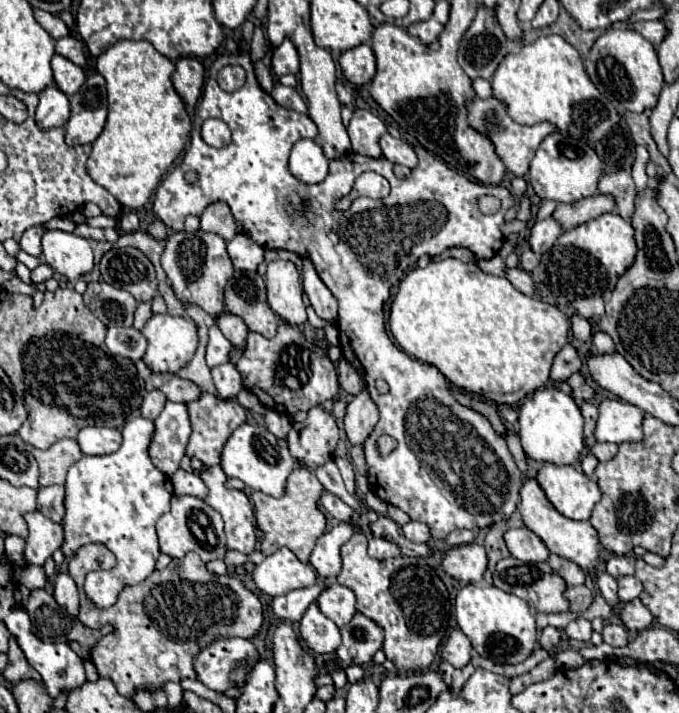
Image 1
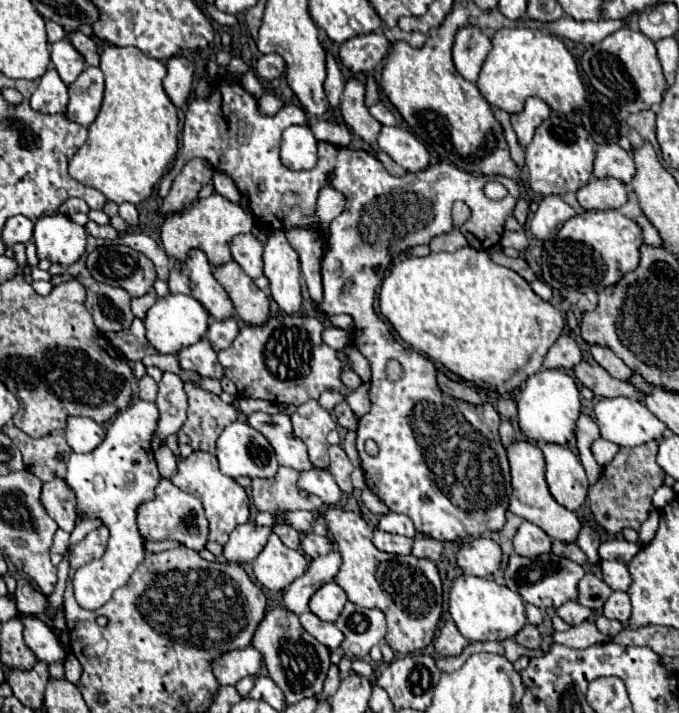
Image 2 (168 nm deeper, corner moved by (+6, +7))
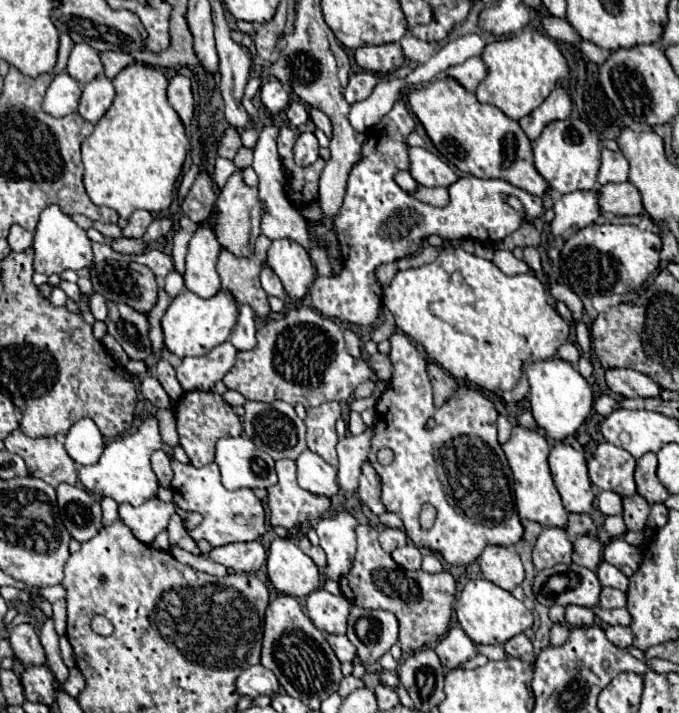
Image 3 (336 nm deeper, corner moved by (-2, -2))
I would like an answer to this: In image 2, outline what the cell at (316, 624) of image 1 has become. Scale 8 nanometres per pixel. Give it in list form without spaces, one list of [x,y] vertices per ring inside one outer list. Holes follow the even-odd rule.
[[[304,612],[304,614],[300,616],[300,622],[302,622],[302,626],[304,626],[318,642],[322,642],[324,646],[328,646],[330,650],[336,650],[336,648],[342,644],[342,638],[344,638],[344,636],[340,636],[340,630],[338,630],[334,624],[330,624],[330,622],[322,622],[316,614]]]

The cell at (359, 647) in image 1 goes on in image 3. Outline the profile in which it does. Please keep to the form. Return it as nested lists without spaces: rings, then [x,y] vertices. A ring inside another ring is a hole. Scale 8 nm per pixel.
[[[352,607],[348,639],[364,665],[376,663],[398,641],[398,619],[388,611],[366,611]]]

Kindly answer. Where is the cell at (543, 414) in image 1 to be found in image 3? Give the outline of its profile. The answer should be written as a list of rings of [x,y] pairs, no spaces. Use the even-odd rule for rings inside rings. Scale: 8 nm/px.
[[[560,359],[532,363],[528,365],[526,375],[530,383],[530,411],[534,415],[536,425],[544,429],[546,437],[554,441],[564,441],[566,437],[574,435],[588,417],[594,403],[592,389],[586,379],[576,371],[574,365],[568,365]]]

